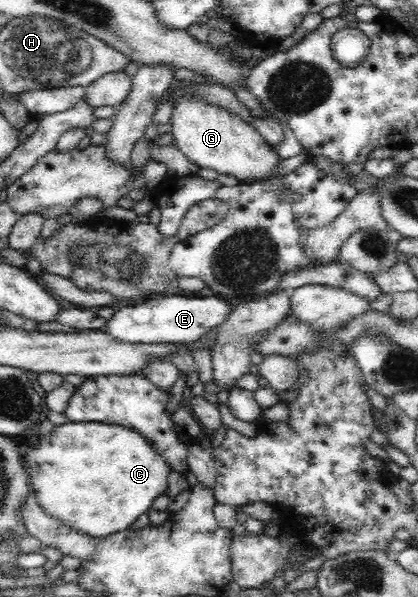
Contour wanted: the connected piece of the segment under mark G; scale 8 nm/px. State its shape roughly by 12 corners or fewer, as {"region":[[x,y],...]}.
{"region":[[201,98],[173,107],[174,141],[200,168],[269,184],[275,145]]}

